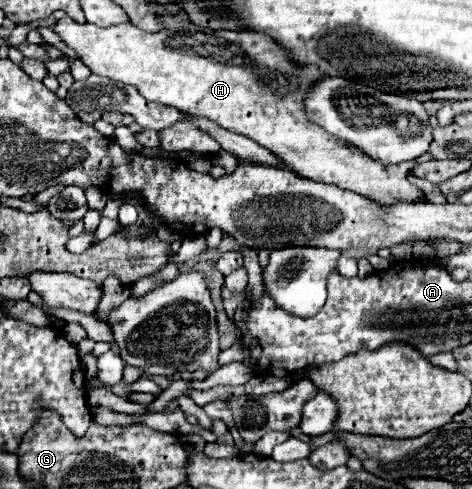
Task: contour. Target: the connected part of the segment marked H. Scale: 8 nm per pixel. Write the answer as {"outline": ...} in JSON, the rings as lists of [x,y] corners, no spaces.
{"outline":[[[63,16],[59,22],[51,26],[51,30],[71,48],[77,52],[77,56],[83,60],[83,64],[99,76],[105,76],[109,80],[117,80],[123,84],[135,84],[135,88],[151,102],[159,102],[165,106],[173,106],[183,114],[191,116],[203,116],[219,126],[247,136],[259,146],[275,152],[275,156],[283,158],[285,164],[289,164],[299,176],[311,178],[315,182],[335,184],[343,190],[359,192],[361,196],[373,198],[379,204],[395,204],[395,202],[417,202],[417,198],[423,194],[417,186],[407,182],[406,175],[415,165],[434,160],[429,153],[411,161],[401,162],[395,166],[379,164],[377,160],[371,160],[359,148],[335,138],[333,134],[325,132],[321,126],[309,122],[303,116],[303,92],[319,80],[323,74],[319,68],[299,68],[297,64],[291,64],[287,60],[287,52],[283,52],[271,38],[259,36],[255,32],[231,32],[231,30],[211,30],[203,26],[191,24],[189,30],[159,30],[159,32],[145,32],[131,22],[117,24],[117,26],[95,26],[95,24],[79,24],[71,20],[69,16]]]}

